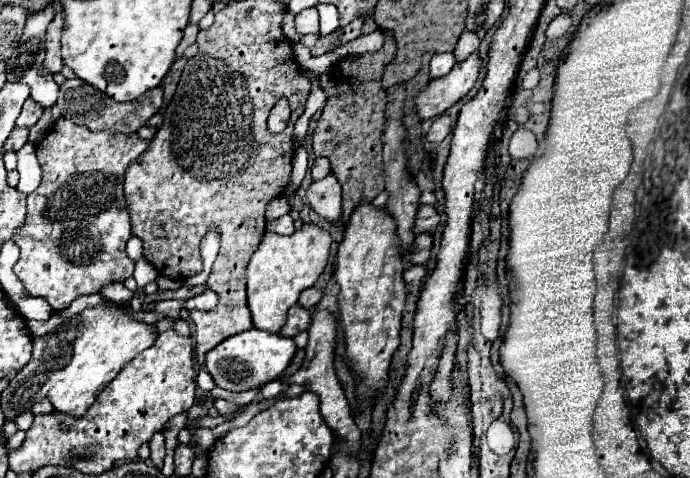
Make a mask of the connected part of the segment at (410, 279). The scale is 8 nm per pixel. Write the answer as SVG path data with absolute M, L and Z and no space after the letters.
M408 266L408 270L404 272L404 282L414 284L420 282L424 276L426 276L426 266Z

